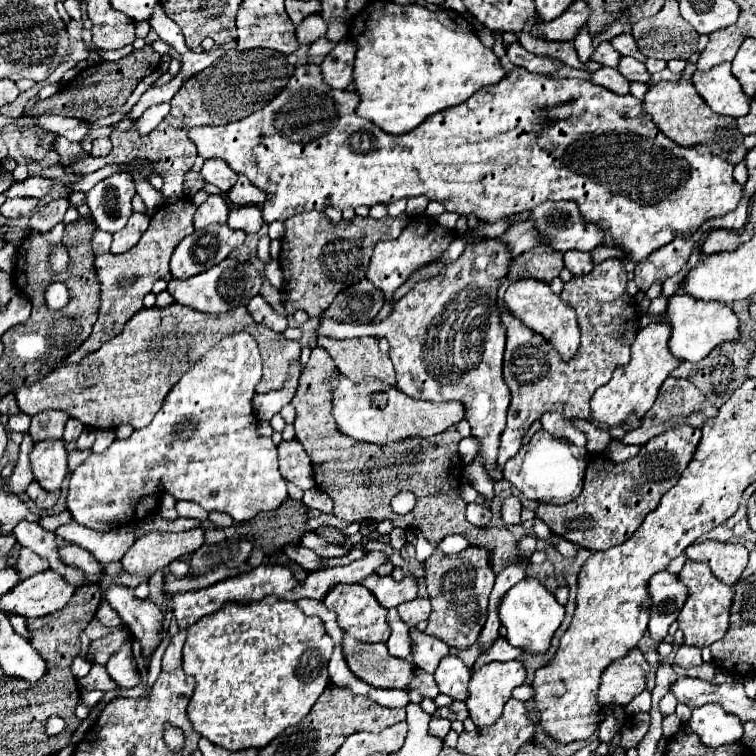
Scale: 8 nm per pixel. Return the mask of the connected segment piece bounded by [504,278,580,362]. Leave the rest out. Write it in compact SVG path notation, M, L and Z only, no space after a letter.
M522 278L512 282L504 292L504 304L508 306L510 314L522 320L522 324L526 324L530 330L540 334L546 342L550 342L564 362L570 362L570 358L576 354L580 344L580 328L576 322L576 312L568 304L564 304L560 296L552 294L546 282L534 278Z

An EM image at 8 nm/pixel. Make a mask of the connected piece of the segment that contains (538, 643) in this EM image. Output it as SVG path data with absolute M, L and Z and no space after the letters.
M526 576L502 596L498 604L498 618L508 630L506 638L512 646L520 646L526 652L536 654L548 650L552 634L564 618L564 606L556 602L556 598L542 586L542 582L536 576Z

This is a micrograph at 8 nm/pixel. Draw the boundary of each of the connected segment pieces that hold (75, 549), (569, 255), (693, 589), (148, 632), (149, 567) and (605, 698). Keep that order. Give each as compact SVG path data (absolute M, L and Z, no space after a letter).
M72 544L72 546L64 546L60 548L60 558L70 564L70 566L78 566L80 570L86 572L86 578L92 582L98 582L102 578L102 568L98 564L98 560L84 548Z
M566 252L564 254L564 266L574 274L574 276L582 276L588 274L594 266L592 266L592 254L590 252Z
M686 560L682 572L678 574L678 580L688 588L686 604L678 614L678 626L684 632L684 642L696 644L696 646L710 646L712 642L720 640L728 630L728 616L732 608L734 586L720 584L720 580L714 578L714 574L710 572L708 564L698 564L694 560Z
M112 584L104 592L106 602L118 612L122 622L132 630L134 638L140 638L142 650L152 654L158 646L158 632L162 628L160 608L150 600L134 596L134 590L128 586Z
M192 528L180 534L146 534L138 538L120 560L124 570L136 574L154 574L172 560L194 552L204 544L204 530Z
M634 648L626 658L610 664L600 680L598 702L600 706L608 704L628 704L634 696L646 690L648 684L648 662L640 648Z

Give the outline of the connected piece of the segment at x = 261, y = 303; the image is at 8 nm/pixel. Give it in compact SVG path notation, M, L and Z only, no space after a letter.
M260 294L254 296L254 298L250 298L250 302L248 302L246 308L248 308L248 312L252 314L252 318L256 322L260 322L262 326L268 326L274 332L284 332L286 326L288 326L286 316L280 316Z

